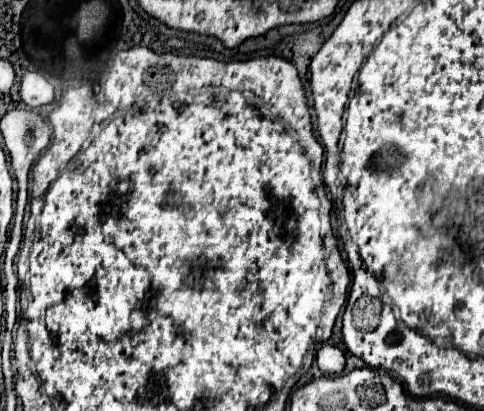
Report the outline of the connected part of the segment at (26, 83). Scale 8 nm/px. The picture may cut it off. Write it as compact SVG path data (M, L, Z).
M28 71L22 75L18 93L20 93L22 103L26 103L28 107L40 107L40 105L54 103L54 87L48 83L46 77L42 77L36 71Z

